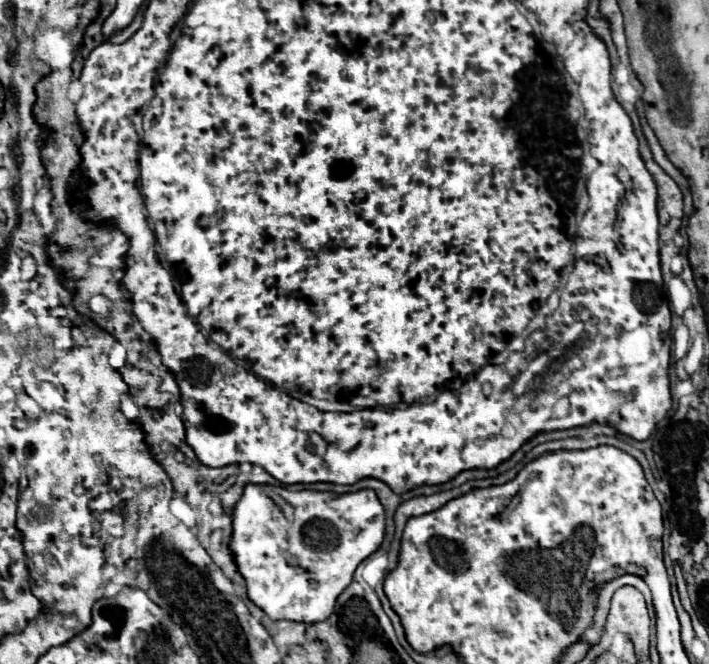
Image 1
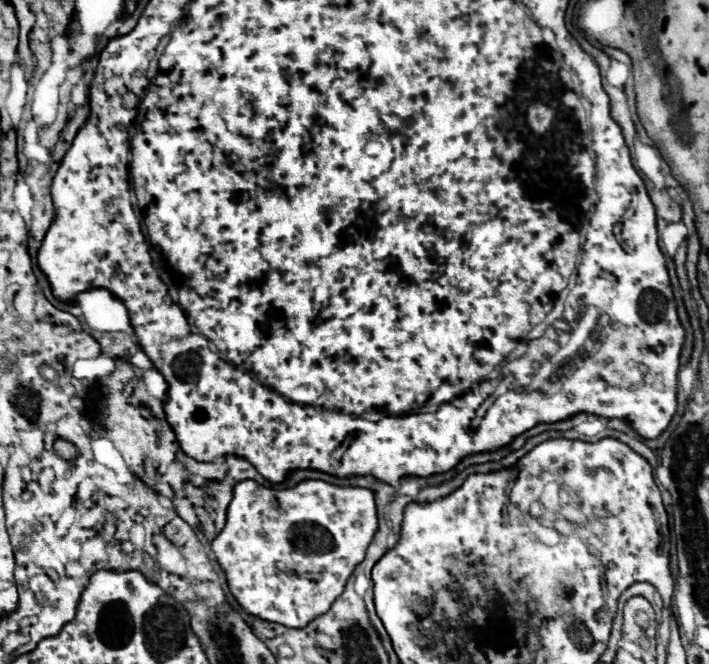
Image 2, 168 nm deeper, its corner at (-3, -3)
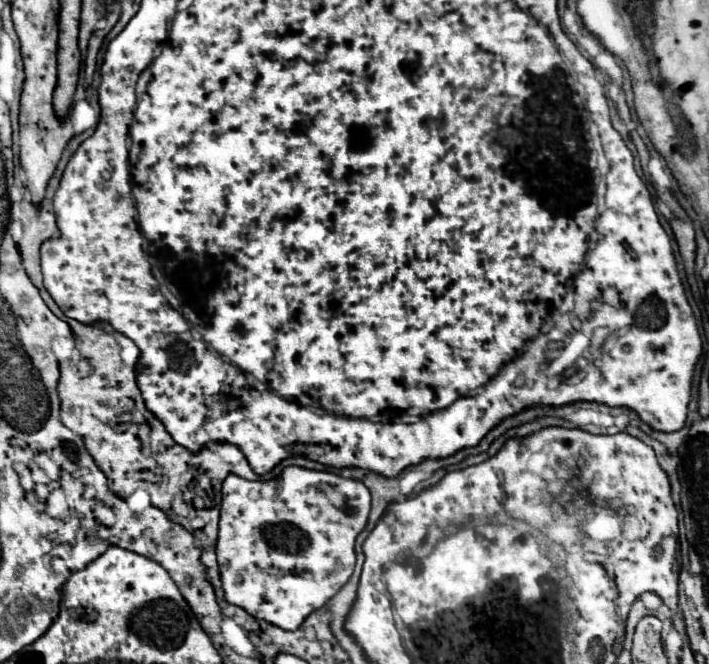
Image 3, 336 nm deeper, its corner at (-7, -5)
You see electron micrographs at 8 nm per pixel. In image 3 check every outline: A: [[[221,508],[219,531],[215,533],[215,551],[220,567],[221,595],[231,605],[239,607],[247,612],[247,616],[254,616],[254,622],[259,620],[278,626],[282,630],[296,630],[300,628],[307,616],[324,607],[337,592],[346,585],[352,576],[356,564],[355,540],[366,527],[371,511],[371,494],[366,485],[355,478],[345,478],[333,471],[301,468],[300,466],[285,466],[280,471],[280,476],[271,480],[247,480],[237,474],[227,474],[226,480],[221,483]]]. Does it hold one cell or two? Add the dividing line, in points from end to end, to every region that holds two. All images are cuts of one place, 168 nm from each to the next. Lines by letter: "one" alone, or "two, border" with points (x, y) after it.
A: one

